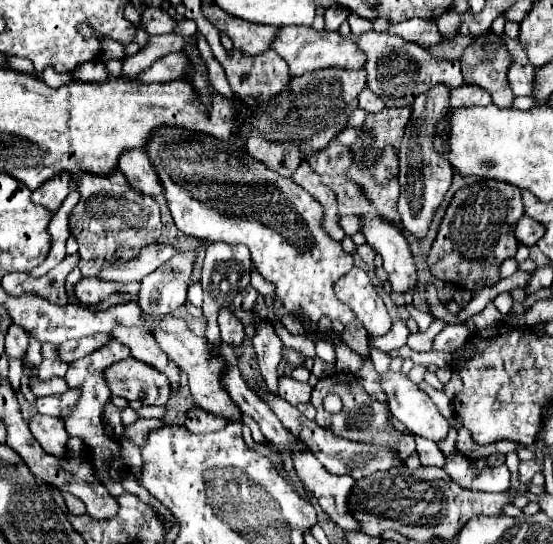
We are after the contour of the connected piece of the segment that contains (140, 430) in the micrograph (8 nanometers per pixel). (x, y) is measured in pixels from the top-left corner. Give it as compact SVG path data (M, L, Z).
M139 419L137 423L125 427L125 437L131 437L131 441L137 445L137 447L143 447L145 443L145 435L151 431L151 429L159 429L163 427L165 423L161 419Z

